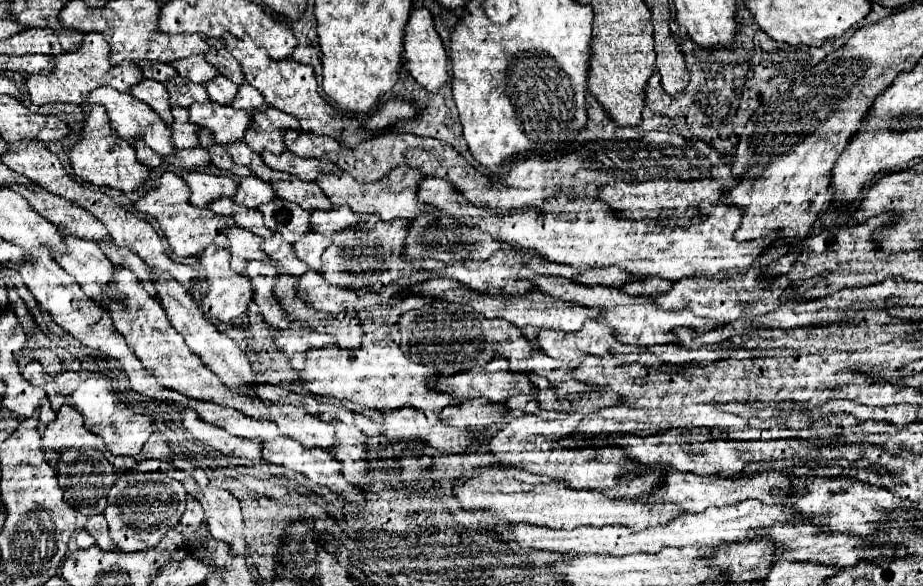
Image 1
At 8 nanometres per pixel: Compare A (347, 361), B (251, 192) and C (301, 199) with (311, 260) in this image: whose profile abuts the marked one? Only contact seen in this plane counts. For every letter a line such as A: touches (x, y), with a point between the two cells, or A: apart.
A: apart
B: apart
C: apart

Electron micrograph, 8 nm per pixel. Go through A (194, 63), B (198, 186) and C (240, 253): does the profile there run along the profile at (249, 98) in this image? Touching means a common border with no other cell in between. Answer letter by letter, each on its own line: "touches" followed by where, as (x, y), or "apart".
A: apart
B: apart
C: apart

